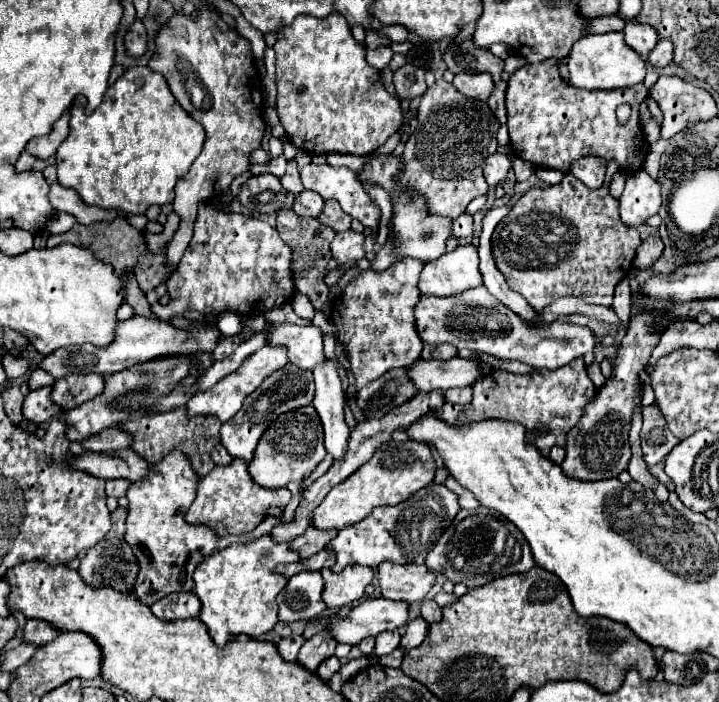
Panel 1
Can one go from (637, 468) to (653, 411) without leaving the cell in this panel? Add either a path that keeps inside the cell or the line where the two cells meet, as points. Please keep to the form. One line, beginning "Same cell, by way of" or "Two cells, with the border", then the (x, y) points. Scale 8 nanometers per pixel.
Two cells, with the border (644, 407), (642, 411), (643, 423), (641, 428), (641, 448), (643, 450), (643, 460), (645, 460), (645, 464), (647, 464), (647, 466), (649, 467)

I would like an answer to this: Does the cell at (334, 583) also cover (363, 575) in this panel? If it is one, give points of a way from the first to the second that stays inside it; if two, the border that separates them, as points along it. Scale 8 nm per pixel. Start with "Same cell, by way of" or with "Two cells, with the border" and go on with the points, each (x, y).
Same cell, by way of (348, 581)

